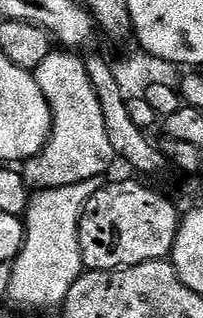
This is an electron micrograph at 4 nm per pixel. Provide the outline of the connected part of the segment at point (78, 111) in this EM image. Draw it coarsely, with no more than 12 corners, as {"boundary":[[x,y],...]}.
{"boundary":[[54,49],[35,78],[53,114],[23,164],[38,192],[115,163],[84,58]]}

